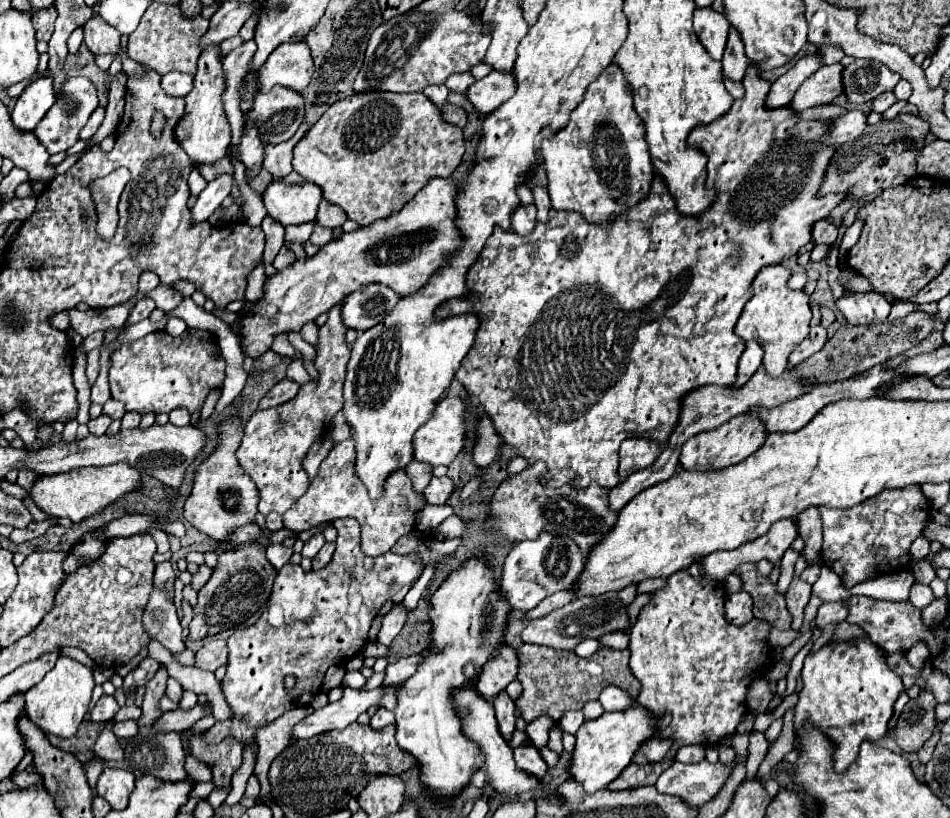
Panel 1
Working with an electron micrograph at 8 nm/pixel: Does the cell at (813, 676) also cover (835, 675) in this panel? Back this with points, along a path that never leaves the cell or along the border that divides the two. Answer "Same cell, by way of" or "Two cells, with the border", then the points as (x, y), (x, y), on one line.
Same cell, by way of (823, 668)

